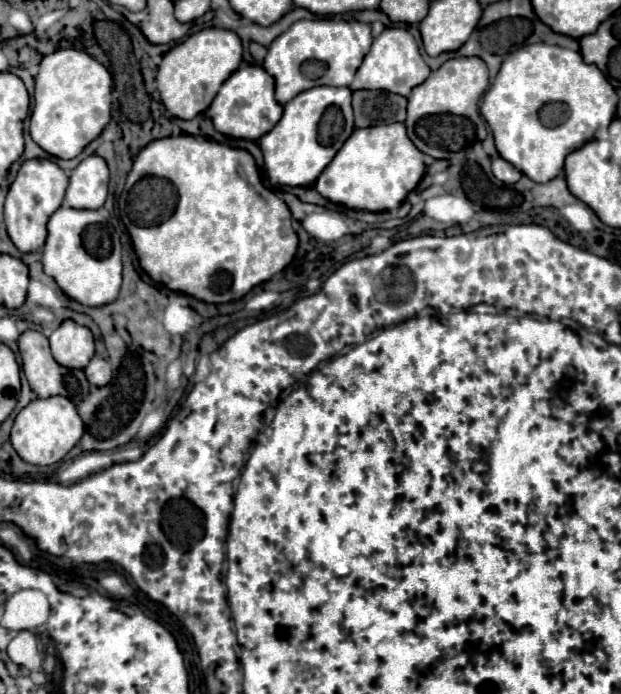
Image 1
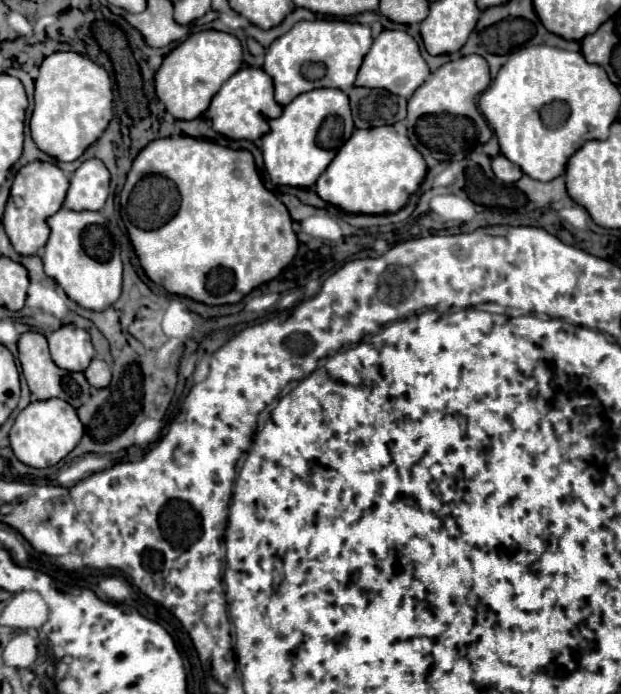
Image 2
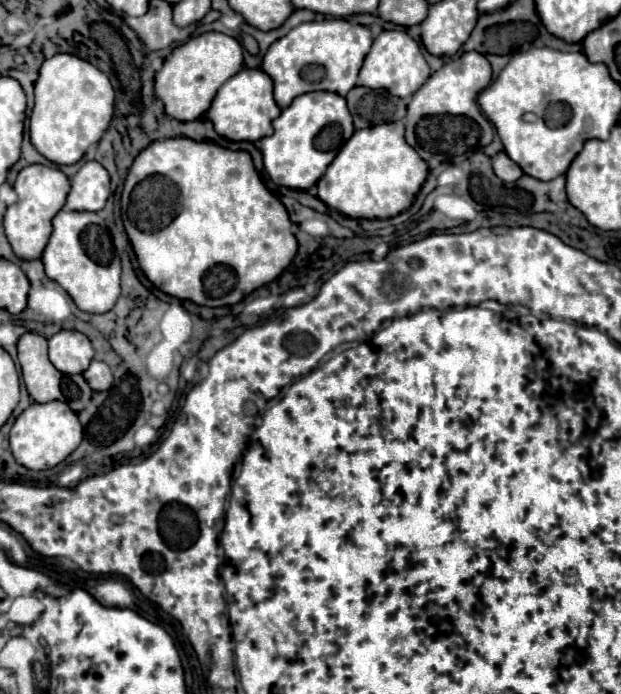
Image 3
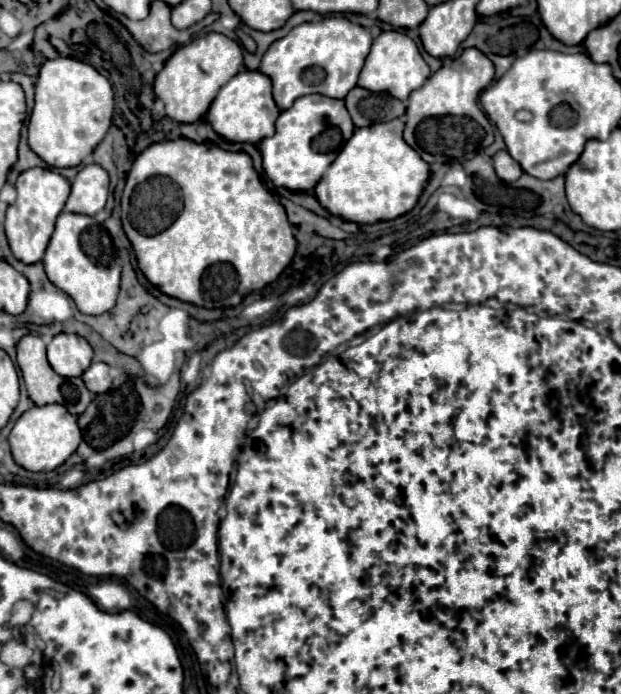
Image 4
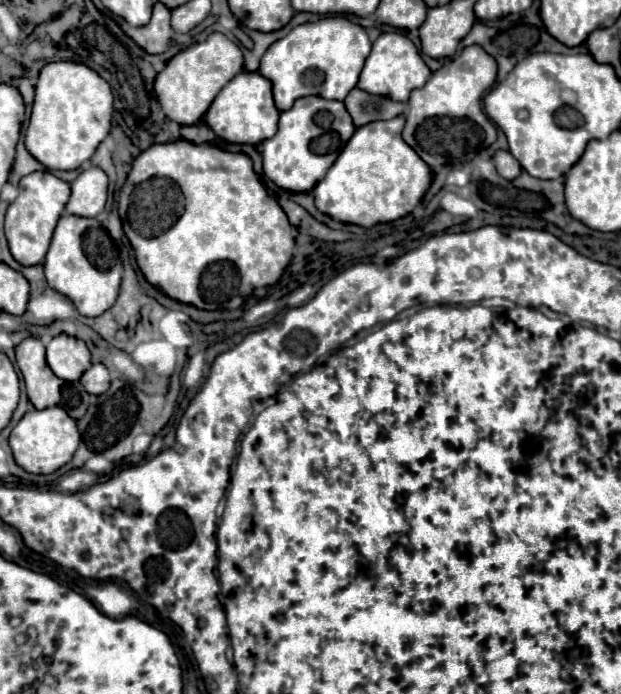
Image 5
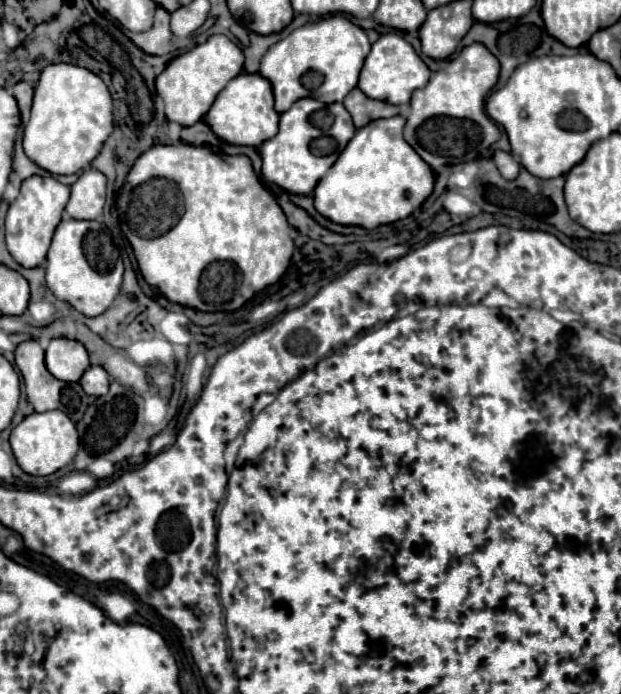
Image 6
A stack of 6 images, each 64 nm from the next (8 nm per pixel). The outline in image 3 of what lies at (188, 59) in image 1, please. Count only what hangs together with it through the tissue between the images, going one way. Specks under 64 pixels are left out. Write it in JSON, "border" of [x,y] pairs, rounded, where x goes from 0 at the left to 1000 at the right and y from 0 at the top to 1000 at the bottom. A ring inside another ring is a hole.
{"border":[[[329,46],[309,52],[296,63],[283,66],[264,86],[261,101],[251,107],[251,138],[264,147],[267,164],[283,173],[303,176],[322,170],[335,156],[351,127],[390,101],[390,66],[380,55],[354,46]]]}

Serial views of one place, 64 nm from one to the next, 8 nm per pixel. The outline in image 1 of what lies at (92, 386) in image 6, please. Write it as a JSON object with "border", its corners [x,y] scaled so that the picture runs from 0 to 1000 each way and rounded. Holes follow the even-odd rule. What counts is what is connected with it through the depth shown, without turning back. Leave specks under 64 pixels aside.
{"border":[[[151,513],[151,516],[145,519],[145,524],[135,530],[135,536],[138,536],[142,550],[151,553],[151,556],[167,556],[167,553],[174,553],[174,548],[180,545],[180,530],[177,530],[177,524],[174,524],[167,516],[161,516],[161,513]]]}

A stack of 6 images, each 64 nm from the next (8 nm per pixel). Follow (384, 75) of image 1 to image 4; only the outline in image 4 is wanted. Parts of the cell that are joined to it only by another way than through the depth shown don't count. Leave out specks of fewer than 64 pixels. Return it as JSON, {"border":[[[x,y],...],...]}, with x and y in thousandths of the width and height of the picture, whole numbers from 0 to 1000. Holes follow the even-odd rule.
{"border":[[[631,43],[631,46],[615,46],[602,58],[599,72],[589,84],[589,92],[580,104],[576,124],[593,127],[599,133],[625,133],[641,144],[654,144],[663,130],[676,127],[686,118],[689,110],[692,110],[692,98],[683,89],[670,61],[663,55],[657,55],[654,49]]]}

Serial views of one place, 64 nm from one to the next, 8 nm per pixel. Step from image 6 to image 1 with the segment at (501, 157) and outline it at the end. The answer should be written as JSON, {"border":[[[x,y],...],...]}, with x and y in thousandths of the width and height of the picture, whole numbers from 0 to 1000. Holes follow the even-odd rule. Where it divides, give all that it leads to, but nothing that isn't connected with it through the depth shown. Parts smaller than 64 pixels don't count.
{"border":[[[799,228],[795,233],[792,233],[792,248],[795,248],[795,254],[805,259],[805,262],[812,262],[812,265],[831,265],[834,259],[837,259],[837,248],[824,239],[824,236],[818,236],[812,228]]]}

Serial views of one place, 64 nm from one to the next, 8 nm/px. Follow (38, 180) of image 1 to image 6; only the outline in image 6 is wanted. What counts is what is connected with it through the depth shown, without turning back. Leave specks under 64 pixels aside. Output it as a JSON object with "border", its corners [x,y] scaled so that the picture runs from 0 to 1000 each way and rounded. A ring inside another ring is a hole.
{"border":[[[48,254],[35,262],[32,282],[16,294],[13,308],[10,308],[13,363],[32,383],[58,386],[58,383],[71,380],[84,337],[100,314],[110,285],[113,285],[113,268],[93,262],[84,254]]]}

